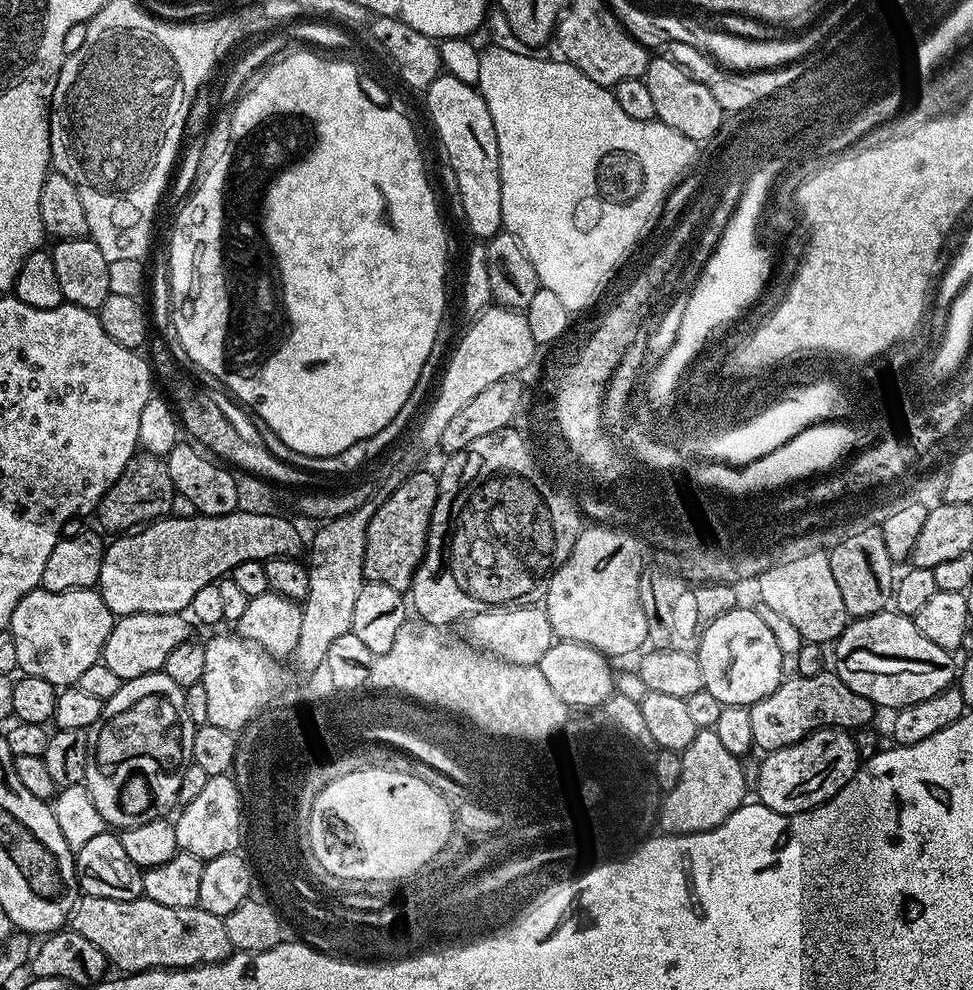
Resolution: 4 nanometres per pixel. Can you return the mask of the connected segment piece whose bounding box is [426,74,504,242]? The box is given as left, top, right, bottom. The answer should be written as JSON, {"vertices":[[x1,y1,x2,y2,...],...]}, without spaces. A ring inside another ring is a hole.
{"vertices":[[441,74,426,89,428,96,428,116,436,127,436,136,448,155,448,164,456,175,456,188,460,191,460,208,464,211,464,224,476,235,475,239,487,242,502,230,502,178,500,177,500,155,498,154,498,138,494,134,494,122,490,122,490,110,486,110,486,102,482,98,479,87,458,82,458,78]]}

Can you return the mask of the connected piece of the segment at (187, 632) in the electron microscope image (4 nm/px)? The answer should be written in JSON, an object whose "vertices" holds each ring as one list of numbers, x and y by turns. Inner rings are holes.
{"vertices":[[130,614,119,617,115,621,109,637,106,638,102,655,102,663,110,666,110,671,118,674,123,682,142,678,142,674,159,672,164,667,166,657,182,642,186,642,193,635,187,615,174,614]]}

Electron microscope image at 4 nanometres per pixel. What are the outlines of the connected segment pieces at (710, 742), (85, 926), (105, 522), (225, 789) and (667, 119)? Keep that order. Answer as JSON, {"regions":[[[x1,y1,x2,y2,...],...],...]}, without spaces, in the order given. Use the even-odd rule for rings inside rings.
{"regions":[[[701,728,696,737,684,751,681,758,681,773,674,788,663,793,664,801,658,804,658,828,661,833,685,836,695,832,714,830,734,810,745,803,744,791,749,791,750,784,744,781,744,768,741,757,730,754,726,746,718,739,718,734,711,728]],[[81,895,70,917,71,931,82,934,89,942,94,942,102,954,106,954,109,965,124,974,149,972,151,968,196,968,199,964,217,964,234,949,226,935,226,926,221,917,202,910,199,906,162,906,153,900,119,900,118,898,94,898]],[[143,450,137,451,126,470,122,470,118,482,114,482,114,486,110,486,108,493,100,500,98,517,100,516,101,526,105,528,103,531,127,534,143,528,145,524,164,519,172,511,176,493,174,482,170,482,167,459]],[[231,775,208,777,206,786,199,795,195,795,193,801,183,805,179,810,180,817,175,817,174,820,179,851,189,852,199,860,205,861,218,858,218,854,230,854,241,847,240,834,242,838,246,816,242,811,240,790]],[[663,54,656,55,649,59,648,68,642,77,646,90,650,90,654,101,656,119,670,126,670,130,678,130,678,134,691,140,714,138,726,117,722,106,718,106,718,98,714,98,714,94,710,94,710,90,702,86,702,82,698,82,686,70,682,70,682,66,678,66]]]}

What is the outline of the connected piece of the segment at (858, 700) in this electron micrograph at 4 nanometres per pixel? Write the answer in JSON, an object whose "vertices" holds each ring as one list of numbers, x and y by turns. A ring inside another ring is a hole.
{"vertices":[[825,670,813,676,798,675,781,680,774,694,766,694,766,698,750,705,748,721,753,745,767,754,782,750,820,728,867,728,873,723,872,715,877,715,877,712,870,698,854,694,854,690,850,690,850,686,846,686,835,671]]}

